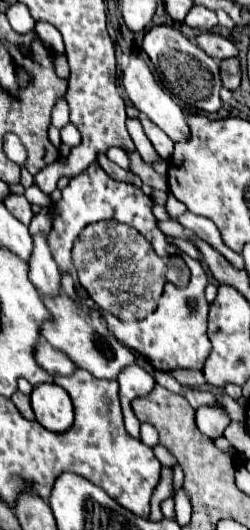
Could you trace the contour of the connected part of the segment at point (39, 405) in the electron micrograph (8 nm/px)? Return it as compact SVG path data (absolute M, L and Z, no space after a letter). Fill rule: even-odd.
M40 384L30 394L36 420L52 430L66 432L74 422L74 408L68 392L56 384Z

